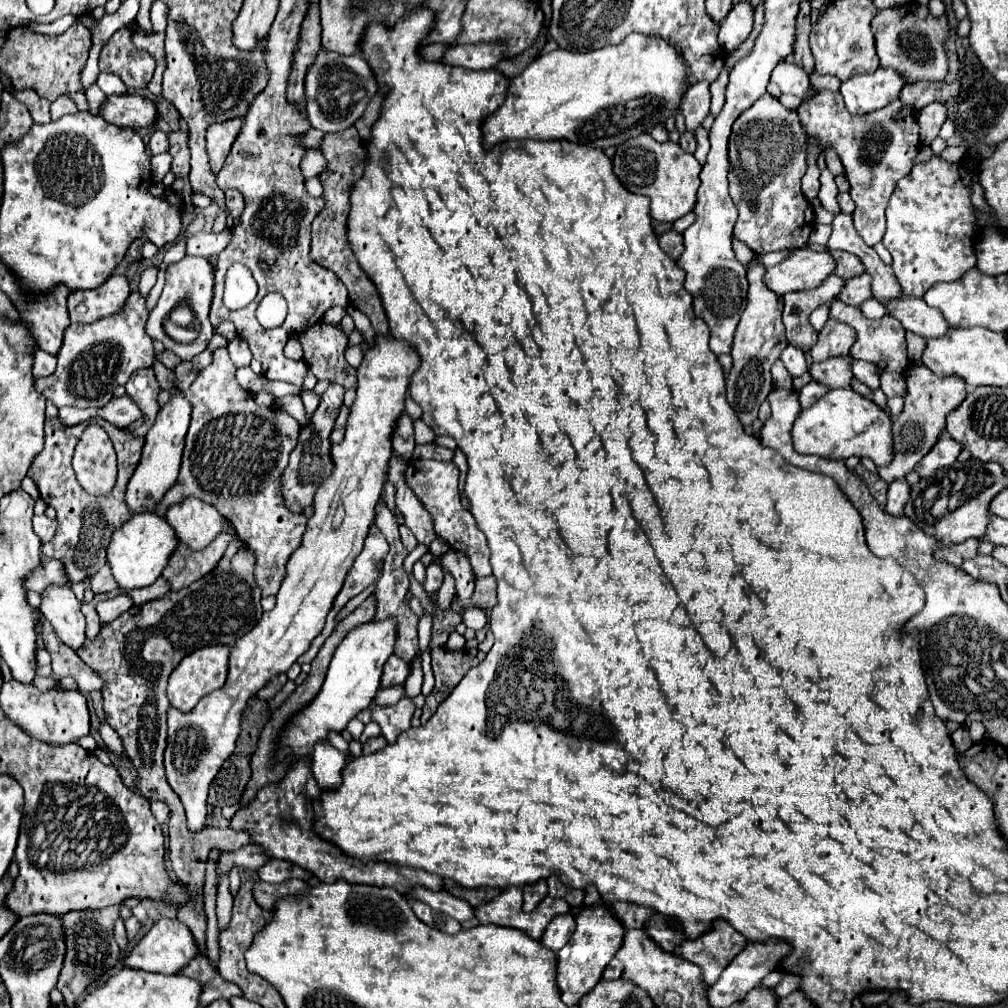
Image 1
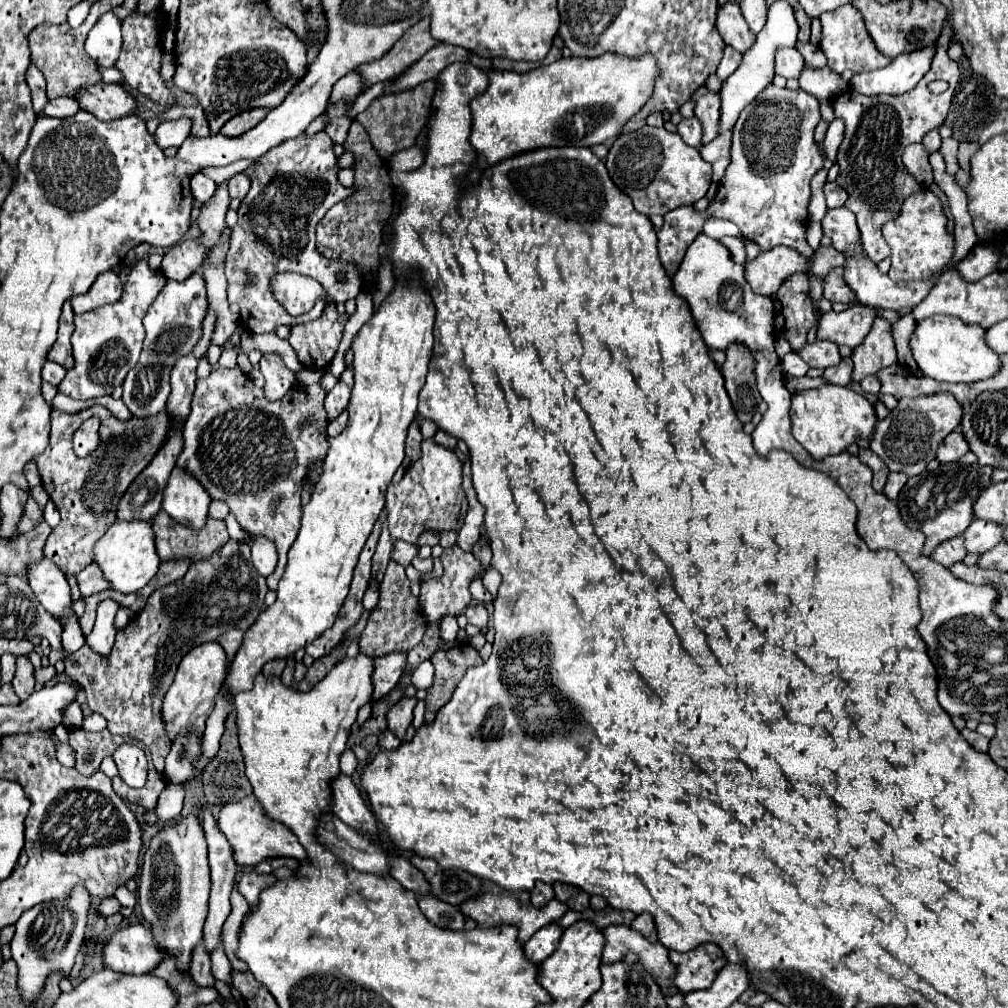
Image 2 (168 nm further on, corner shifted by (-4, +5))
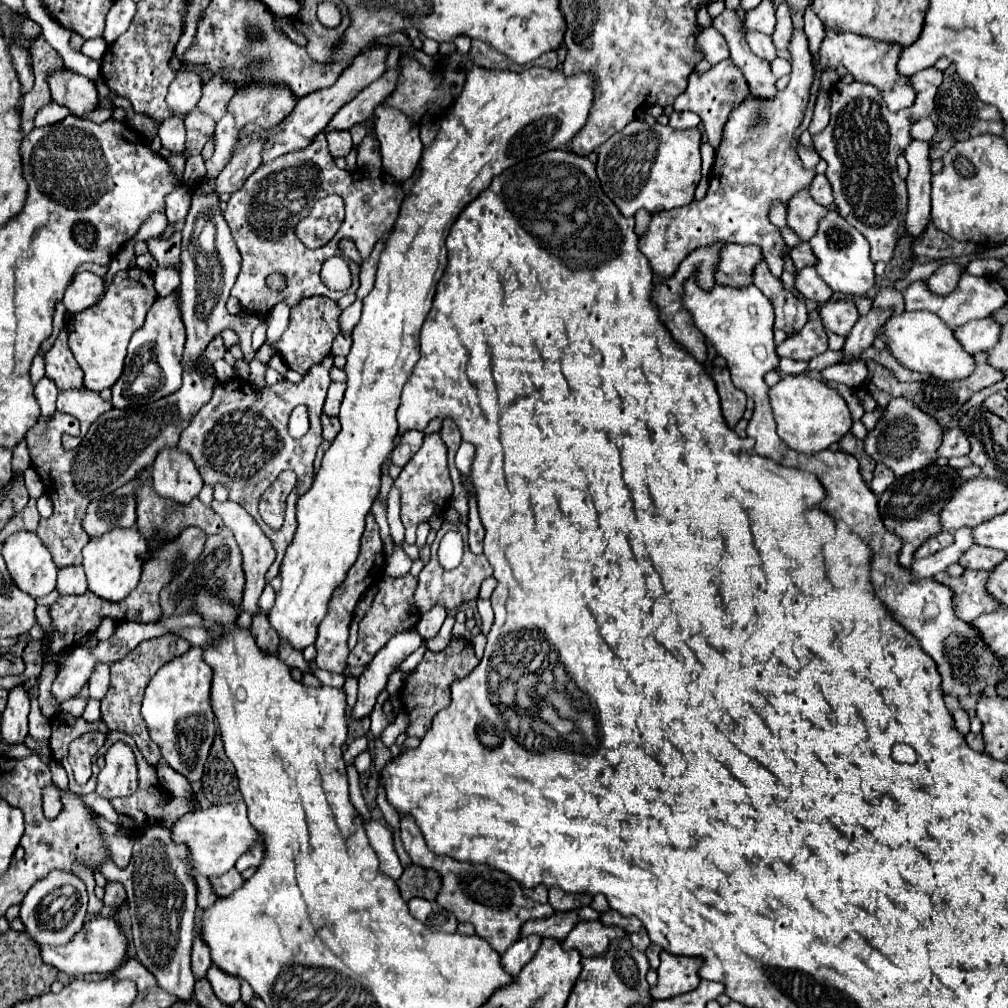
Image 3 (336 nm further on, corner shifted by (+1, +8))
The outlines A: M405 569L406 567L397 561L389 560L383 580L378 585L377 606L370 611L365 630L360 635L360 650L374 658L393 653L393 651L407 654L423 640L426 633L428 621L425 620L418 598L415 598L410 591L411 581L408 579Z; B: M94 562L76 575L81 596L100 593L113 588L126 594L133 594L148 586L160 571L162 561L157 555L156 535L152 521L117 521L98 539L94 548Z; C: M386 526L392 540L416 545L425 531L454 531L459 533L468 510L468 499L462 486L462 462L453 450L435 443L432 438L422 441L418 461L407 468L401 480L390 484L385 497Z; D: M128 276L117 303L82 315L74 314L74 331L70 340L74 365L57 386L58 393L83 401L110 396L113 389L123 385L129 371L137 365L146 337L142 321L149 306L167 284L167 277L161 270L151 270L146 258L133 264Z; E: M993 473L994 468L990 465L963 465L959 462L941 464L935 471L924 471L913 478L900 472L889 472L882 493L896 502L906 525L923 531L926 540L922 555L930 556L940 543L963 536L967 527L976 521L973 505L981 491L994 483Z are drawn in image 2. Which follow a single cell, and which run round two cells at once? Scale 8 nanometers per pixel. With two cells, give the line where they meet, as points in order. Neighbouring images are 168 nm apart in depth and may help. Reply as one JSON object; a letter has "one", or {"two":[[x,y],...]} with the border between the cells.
{"A":"one","B":{"two":[[94,562],[99,565],[102,574],[110,583],[110,587]]},"C":"one","D":"one","E":{"two":[[910,478],[900,489],[896,496],[896,501]]}}

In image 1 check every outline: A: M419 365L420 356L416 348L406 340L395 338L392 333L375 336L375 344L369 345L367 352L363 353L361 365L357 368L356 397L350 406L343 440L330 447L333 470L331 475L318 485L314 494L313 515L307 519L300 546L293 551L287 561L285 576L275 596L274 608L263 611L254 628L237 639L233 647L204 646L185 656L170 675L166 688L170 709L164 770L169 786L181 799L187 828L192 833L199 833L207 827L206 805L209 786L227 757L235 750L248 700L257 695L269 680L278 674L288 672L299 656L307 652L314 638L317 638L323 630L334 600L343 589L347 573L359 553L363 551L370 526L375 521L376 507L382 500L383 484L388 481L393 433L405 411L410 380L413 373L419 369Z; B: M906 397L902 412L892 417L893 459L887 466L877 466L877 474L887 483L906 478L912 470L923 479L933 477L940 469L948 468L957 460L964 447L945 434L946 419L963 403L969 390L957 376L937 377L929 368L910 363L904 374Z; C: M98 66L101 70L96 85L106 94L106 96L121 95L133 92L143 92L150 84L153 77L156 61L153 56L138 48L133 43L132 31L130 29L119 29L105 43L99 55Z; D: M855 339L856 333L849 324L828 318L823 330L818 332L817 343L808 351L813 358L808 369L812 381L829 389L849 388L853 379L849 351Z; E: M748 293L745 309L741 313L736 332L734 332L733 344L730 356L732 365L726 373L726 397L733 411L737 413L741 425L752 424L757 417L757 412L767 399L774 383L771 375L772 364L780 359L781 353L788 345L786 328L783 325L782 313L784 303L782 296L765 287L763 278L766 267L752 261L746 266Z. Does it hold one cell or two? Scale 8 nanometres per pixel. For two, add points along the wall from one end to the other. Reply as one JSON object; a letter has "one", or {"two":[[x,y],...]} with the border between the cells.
{"A":{"two":[[230,647],[224,683],[207,693],[188,711],[170,708]]},"B":{"two":[[944,434],[938,438],[914,469]]},"C":{"two":[[101,72],[115,74],[130,90]]},"D":{"two":[[849,357],[832,356],[813,362]]},"E":"one"}

